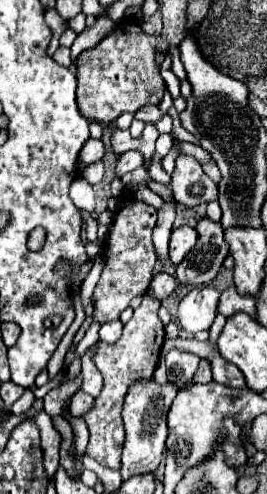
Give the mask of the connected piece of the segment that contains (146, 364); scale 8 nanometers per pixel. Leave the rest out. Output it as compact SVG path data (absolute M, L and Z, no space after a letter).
M148 294L144 296L142 304L134 310L132 318L124 324L124 332L118 342L114 344L104 344L96 342L96 354L94 354L94 364L104 376L104 388L102 394L96 398L94 408L84 416L84 422L88 424L90 430L90 442L88 442L88 456L92 456L96 462L100 462L106 468L120 468L120 454L122 454L122 444L124 444L124 428L122 428L122 402L126 396L128 386L138 380L138 378L152 378L152 372L158 364L160 348L164 342L164 324L158 318L158 308L160 302L156 298L150 298Z

